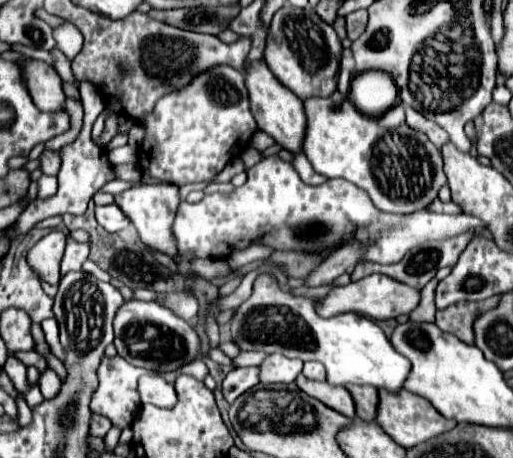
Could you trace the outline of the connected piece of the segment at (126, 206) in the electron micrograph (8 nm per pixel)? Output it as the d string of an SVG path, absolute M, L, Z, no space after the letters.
M137 183L131 189L125 189L115 195L115 203L121 207L121 211L131 219L135 225L141 241L165 255L177 255L173 233L171 233L171 223L179 205L179 187L175 185L145 185Z

